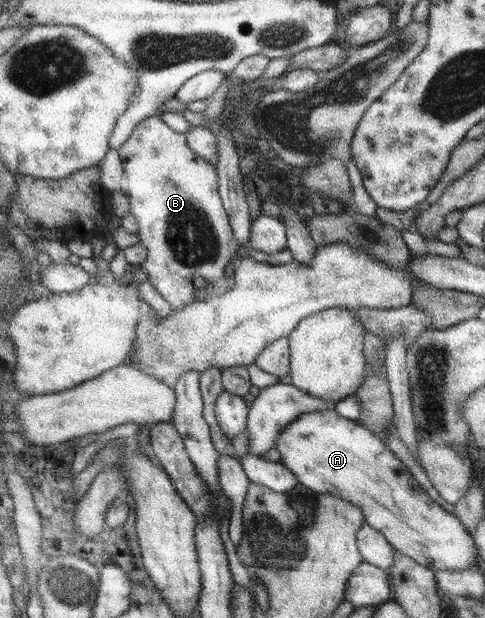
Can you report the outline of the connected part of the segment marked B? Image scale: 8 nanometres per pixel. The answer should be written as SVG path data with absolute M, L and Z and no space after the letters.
M157 113L140 121L132 129L126 142L117 149L117 153L128 182L126 192L123 192L129 200L128 213L136 219L139 243L147 250L141 268L148 274L148 282L154 290L175 312L195 300L191 276L198 275L210 282L222 276L224 270L231 268L232 263L228 260L235 255L239 247L232 234L227 214L222 208L216 169L209 162L196 156L193 150L188 148L184 135L172 131Z

